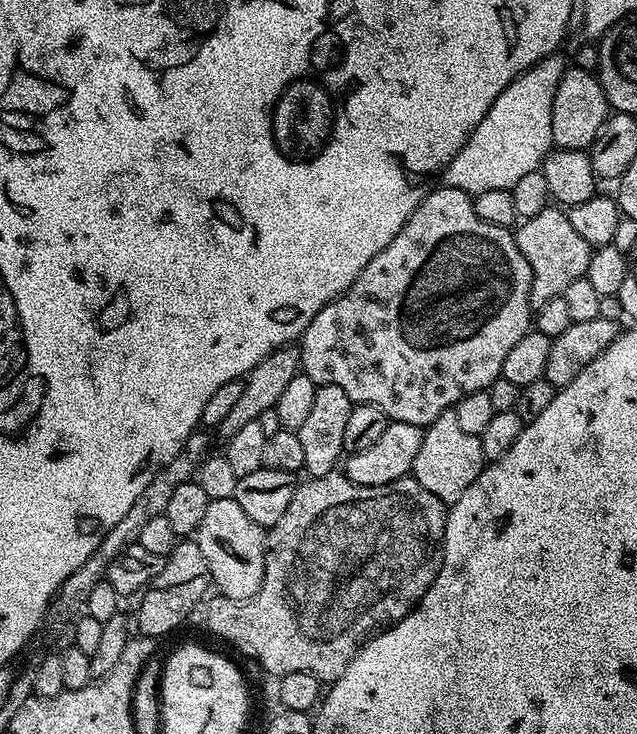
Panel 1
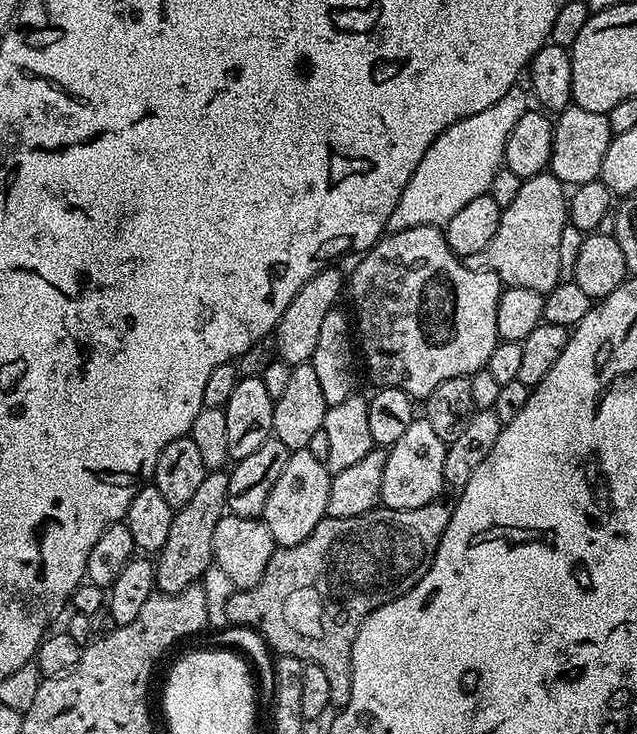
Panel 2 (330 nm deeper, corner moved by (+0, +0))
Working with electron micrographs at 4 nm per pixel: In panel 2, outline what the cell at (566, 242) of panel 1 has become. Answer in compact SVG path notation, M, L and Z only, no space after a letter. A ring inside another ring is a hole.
M545 170L522 180L514 202L501 211L498 231L482 254L483 267L493 272L501 285L547 294L562 280L559 274L559 246L562 230L568 225L568 196L565 185L558 177Z

